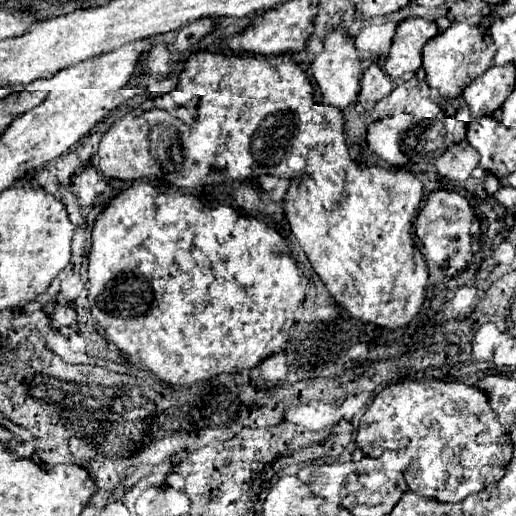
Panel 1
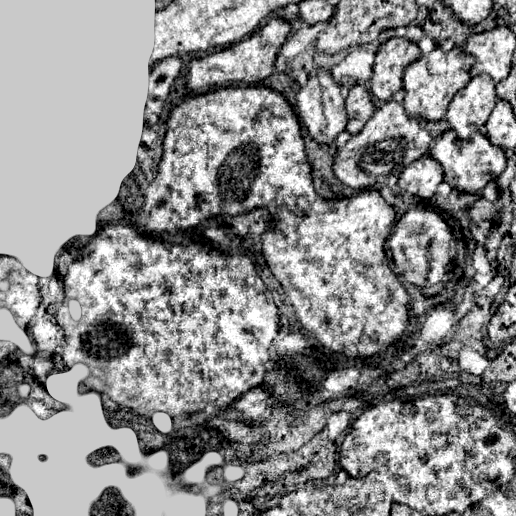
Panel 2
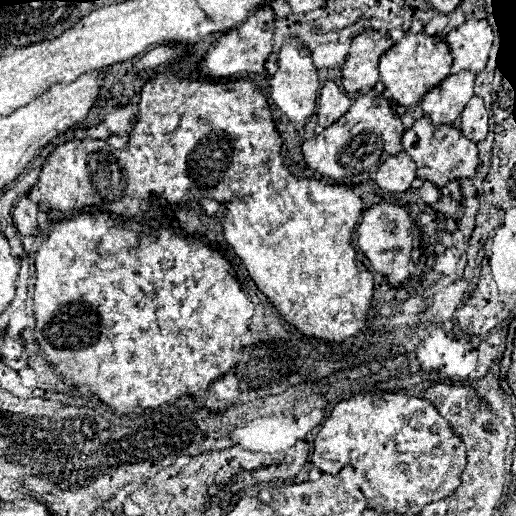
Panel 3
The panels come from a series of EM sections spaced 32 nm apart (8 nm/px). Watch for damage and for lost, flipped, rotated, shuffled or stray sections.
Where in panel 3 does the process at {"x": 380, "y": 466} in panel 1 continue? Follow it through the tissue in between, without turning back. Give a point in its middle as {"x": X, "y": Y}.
{"x": 330, "y": 504}

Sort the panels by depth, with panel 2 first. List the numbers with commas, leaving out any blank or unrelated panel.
2, 1, 3

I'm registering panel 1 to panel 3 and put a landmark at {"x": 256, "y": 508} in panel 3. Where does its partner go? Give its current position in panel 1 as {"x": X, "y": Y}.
{"x": 297, "y": 487}

